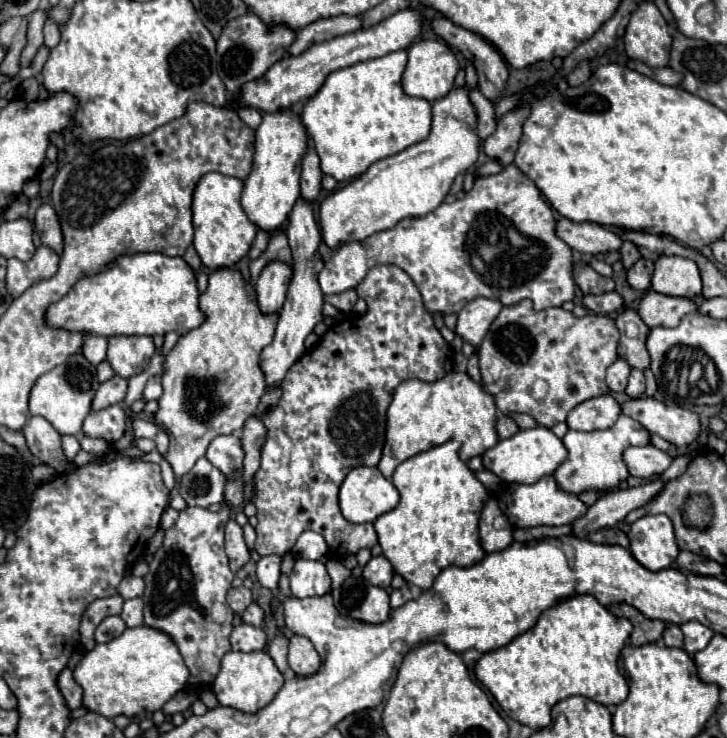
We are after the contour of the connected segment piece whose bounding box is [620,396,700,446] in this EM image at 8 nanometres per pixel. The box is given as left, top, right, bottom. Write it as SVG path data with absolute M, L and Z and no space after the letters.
M636 398L620 404L622 414L640 422L652 434L662 436L670 444L688 446L700 434L698 416L680 406L668 406L656 398Z

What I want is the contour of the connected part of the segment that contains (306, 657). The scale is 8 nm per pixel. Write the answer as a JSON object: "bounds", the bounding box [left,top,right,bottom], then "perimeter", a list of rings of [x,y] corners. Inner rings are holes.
{"bounds":[288,636,322,676],"perimeter":[[[292,636],[288,646],[288,664],[298,676],[310,676],[318,672],[322,660],[308,638]]]}

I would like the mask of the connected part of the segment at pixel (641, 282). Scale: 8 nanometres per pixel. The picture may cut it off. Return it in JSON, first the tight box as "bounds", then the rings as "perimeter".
{"bounds":[628,258,654,290],"perimeter":[[[640,258],[630,270],[628,270],[628,284],[636,290],[648,290],[650,288],[650,272],[654,270],[654,262]]]}

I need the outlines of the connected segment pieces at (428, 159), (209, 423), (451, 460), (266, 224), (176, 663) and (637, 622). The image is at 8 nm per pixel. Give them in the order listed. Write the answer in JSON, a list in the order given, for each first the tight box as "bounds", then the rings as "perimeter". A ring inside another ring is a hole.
[{"bounds":[320,88,480,248],"perimeter":[[[452,88],[444,98],[434,102],[432,130],[426,140],[406,148],[400,154],[388,156],[386,160],[378,160],[360,178],[352,180],[348,186],[338,188],[328,198],[324,198],[324,202],[320,204],[320,228],[322,228],[324,244],[328,248],[340,248],[342,244],[348,244],[350,240],[366,240],[374,232],[390,230],[394,228],[394,224],[398,224],[398,220],[426,216],[428,212],[438,208],[438,204],[442,204],[454,178],[466,172],[476,162],[478,148],[480,148],[480,140],[476,136],[476,110],[468,100],[468,90]]]},{"bounds":[152,270,278,474],"perimeter":[[[214,270],[208,278],[208,290],[200,296],[200,310],[204,314],[204,322],[190,330],[186,336],[178,340],[174,350],[168,354],[162,374],[164,394],[158,400],[158,410],[152,414],[154,424],[162,424],[170,436],[170,448],[164,454],[164,460],[172,466],[176,474],[186,474],[198,458],[206,454],[208,444],[220,434],[238,432],[246,418],[256,412],[260,404],[260,396],[266,390],[264,374],[258,366],[258,358],[262,348],[266,348],[276,330],[278,316],[266,316],[258,310],[256,292],[248,286],[240,272],[236,270]]]},{"bounds":[374,440,488,590],"perimeter":[[[448,440],[404,460],[392,476],[400,492],[400,504],[374,520],[382,556],[392,564],[396,574],[420,590],[432,588],[440,570],[448,566],[472,566],[486,556],[480,546],[478,518],[488,500],[488,490],[458,458],[458,448],[456,440]]]},{"bounds":[242,112,306,232],"perimeter":[[[292,112],[264,114],[262,124],[256,128],[254,166],[244,182],[242,208],[246,216],[264,232],[276,230],[288,218],[292,206],[300,198],[300,164],[306,154],[306,142],[306,128]]]},{"bounds":[72,626,188,718],"perimeter":[[[148,626],[138,628],[126,628],[122,636],[106,642],[96,644],[90,652],[84,654],[84,658],[78,662],[78,666],[72,670],[74,680],[84,690],[82,694],[82,706],[90,712],[96,712],[106,718],[114,718],[118,714],[124,716],[136,716],[144,712],[156,712],[160,710],[176,692],[180,692],[188,680],[188,668],[176,648],[176,644],[164,634]]]},{"bounds":[610,604,664,646],"perimeter":[[[614,604],[610,608],[610,612],[614,616],[624,616],[634,624],[634,632],[630,636],[632,646],[642,646],[642,644],[650,644],[650,642],[658,642],[664,634],[664,622],[662,620],[650,620],[646,616],[642,616],[642,612],[638,612],[634,606],[630,604]]]}]

